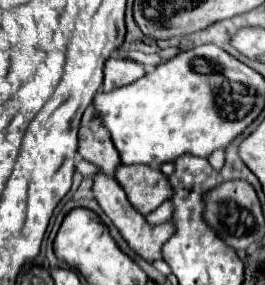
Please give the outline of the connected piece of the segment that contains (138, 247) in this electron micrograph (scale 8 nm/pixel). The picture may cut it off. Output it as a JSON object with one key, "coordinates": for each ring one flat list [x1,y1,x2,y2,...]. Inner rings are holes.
{"coordinates":[[95,174,93,176,93,196,95,200,99,202,101,210,111,218,111,222,117,226,117,230,121,232,121,236,125,238,125,242,129,244,131,250,135,250,141,258,145,258,147,262,153,262,153,260,159,260,161,258,161,246,163,242,173,234,173,224,157,224,157,226,149,226,147,220,129,204,123,188,119,186,119,182,111,176,105,176,105,174]]}

